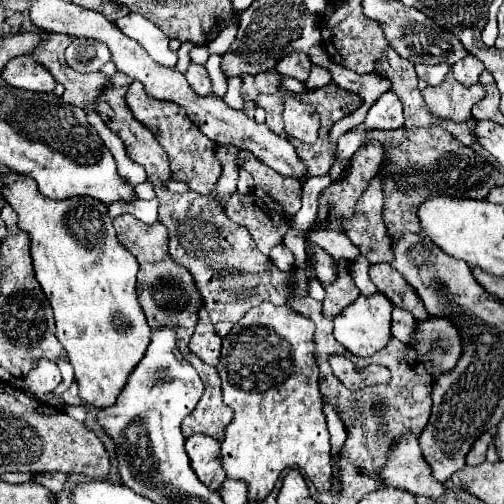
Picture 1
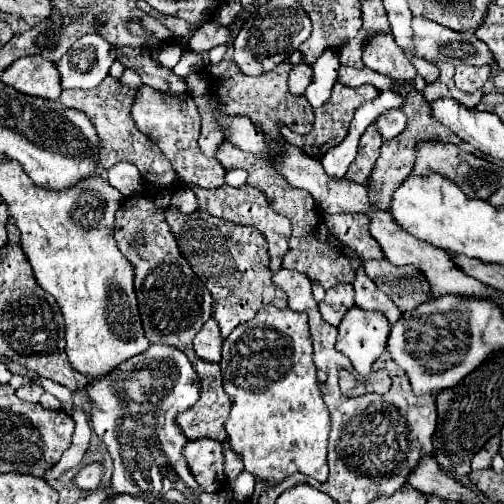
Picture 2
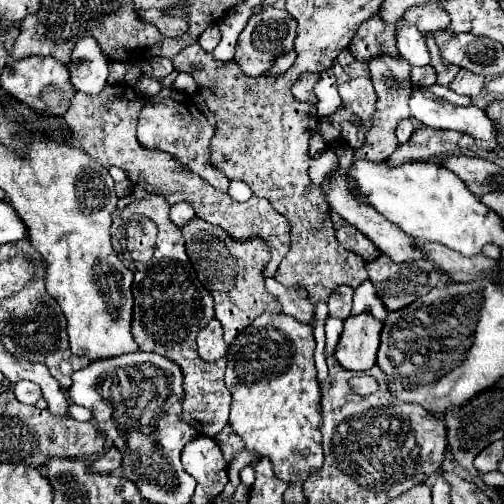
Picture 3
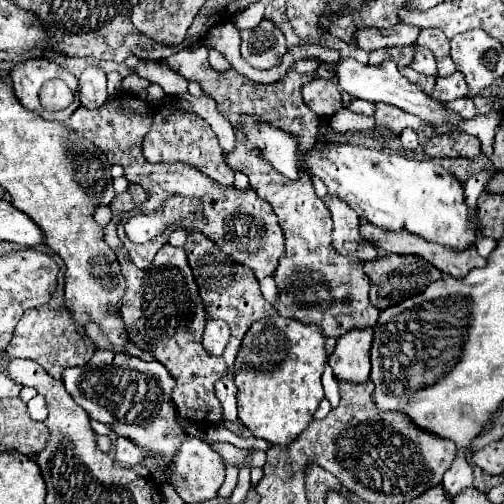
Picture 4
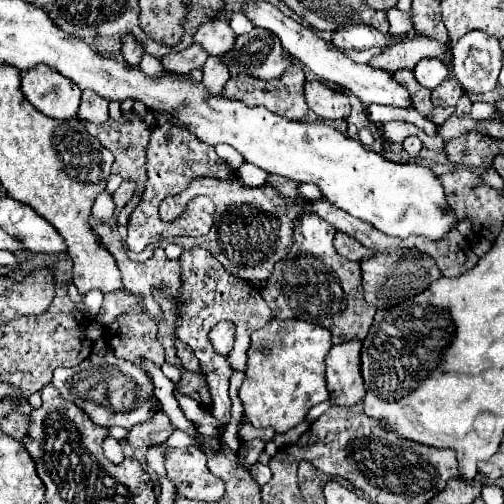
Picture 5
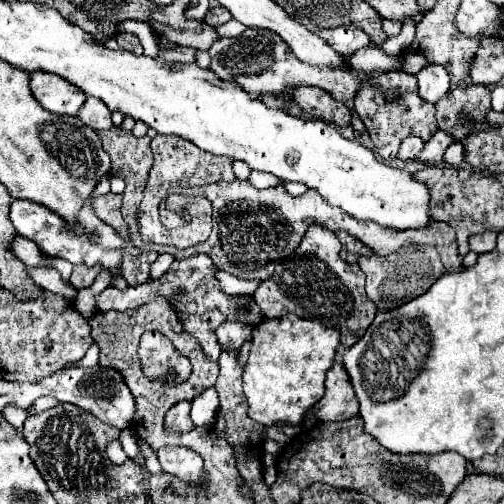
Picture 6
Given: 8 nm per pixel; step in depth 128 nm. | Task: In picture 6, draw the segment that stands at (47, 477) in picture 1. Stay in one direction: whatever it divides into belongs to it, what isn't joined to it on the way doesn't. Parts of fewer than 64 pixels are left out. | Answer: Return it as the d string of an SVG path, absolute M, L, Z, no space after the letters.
M180 402L174 408L168 410L166 414L166 428L170 432L184 432L184 430L192 430L194 422L190 420L190 402Z

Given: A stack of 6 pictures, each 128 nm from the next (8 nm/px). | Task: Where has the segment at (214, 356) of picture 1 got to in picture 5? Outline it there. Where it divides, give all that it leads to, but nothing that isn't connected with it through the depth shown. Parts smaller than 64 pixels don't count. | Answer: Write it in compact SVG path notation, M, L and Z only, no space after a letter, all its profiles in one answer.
M220 322L212 328L210 332L210 340L212 340L212 346L218 354L228 354L232 350L232 344L234 344L234 324L232 322Z

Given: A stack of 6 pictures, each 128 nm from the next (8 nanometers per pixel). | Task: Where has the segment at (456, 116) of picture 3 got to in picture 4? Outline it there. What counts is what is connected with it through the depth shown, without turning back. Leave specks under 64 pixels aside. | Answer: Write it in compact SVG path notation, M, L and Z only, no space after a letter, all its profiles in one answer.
M342 58L340 62L336 62L332 66L334 76L338 78L338 86L340 90L348 92L352 98L360 98L360 100L368 100L368 102L384 102L384 104L392 104L402 108L408 114L420 116L422 120L428 120L430 126L442 126L442 124L460 124L462 120L454 116L454 112L446 110L442 102L432 100L428 94L424 94L416 84L408 82L396 68L396 64L392 60L380 64L380 66L370 66L370 64L360 64L354 58Z

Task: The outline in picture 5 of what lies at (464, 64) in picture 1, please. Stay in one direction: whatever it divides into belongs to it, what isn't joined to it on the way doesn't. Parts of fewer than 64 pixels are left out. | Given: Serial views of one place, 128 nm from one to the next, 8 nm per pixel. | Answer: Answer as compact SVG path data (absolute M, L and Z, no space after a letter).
M448 78L440 88L436 88L432 92L432 102L438 108L446 108L446 106L456 106L458 98L464 94L464 90L460 88L460 84L454 78Z

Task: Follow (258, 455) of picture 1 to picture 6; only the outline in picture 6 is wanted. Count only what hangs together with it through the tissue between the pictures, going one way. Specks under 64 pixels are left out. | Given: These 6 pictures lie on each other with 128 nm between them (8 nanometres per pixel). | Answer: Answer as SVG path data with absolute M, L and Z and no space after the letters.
M282 316L278 320L262 320L252 332L252 348L244 366L242 382L248 402L248 416L264 426L286 422L302 424L304 414L324 396L324 380L330 370L340 330L298 316Z

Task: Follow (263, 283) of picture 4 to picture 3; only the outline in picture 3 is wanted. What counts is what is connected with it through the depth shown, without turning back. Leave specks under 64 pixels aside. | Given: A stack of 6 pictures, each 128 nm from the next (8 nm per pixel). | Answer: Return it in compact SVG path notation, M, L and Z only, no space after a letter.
M266 278L266 290L282 304L282 312L288 316L294 316L300 322L312 322L312 304L308 302L304 290L296 288L286 288L278 284L274 278Z

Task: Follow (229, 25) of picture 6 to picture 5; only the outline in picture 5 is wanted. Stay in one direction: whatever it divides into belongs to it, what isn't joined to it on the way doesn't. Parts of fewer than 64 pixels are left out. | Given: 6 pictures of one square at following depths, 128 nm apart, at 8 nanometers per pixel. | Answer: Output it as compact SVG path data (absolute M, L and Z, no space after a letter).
M234 12L234 16L230 18L230 28L236 32L236 34L244 34L244 32L250 32L254 26L252 24L248 24L248 20L244 18L244 14L242 12Z

